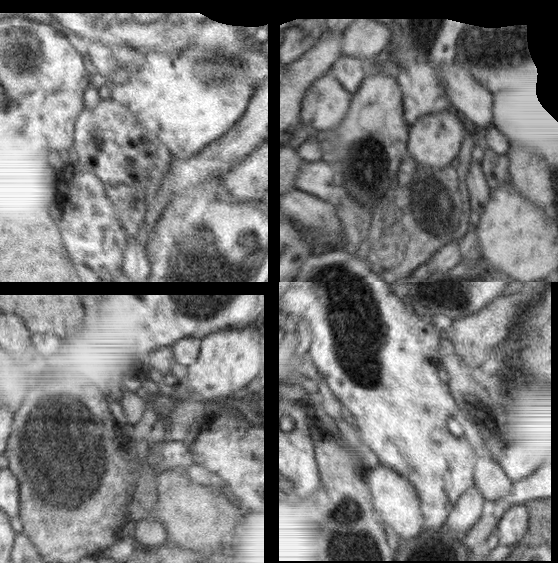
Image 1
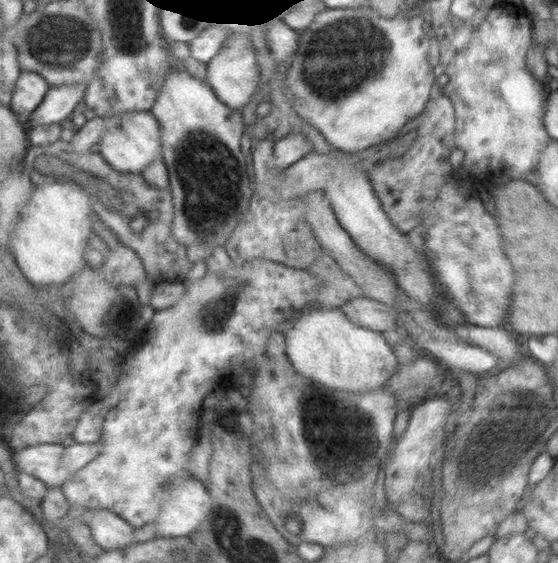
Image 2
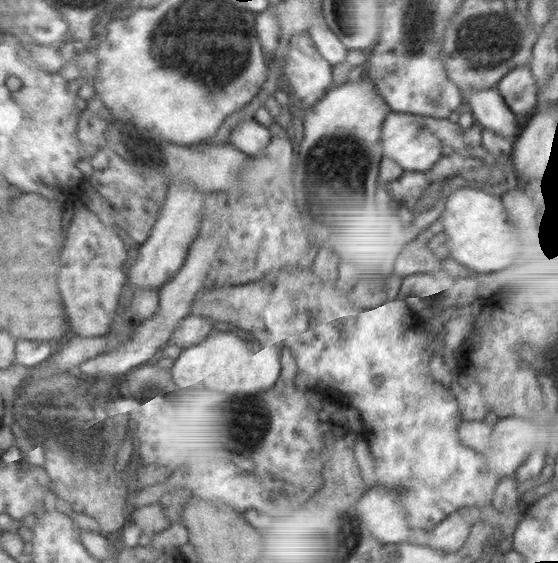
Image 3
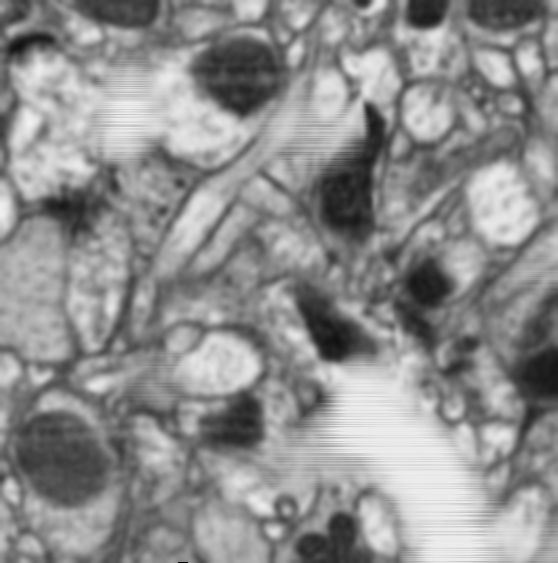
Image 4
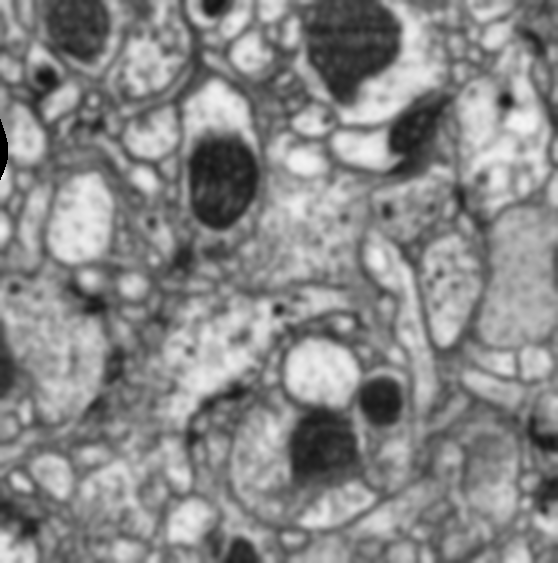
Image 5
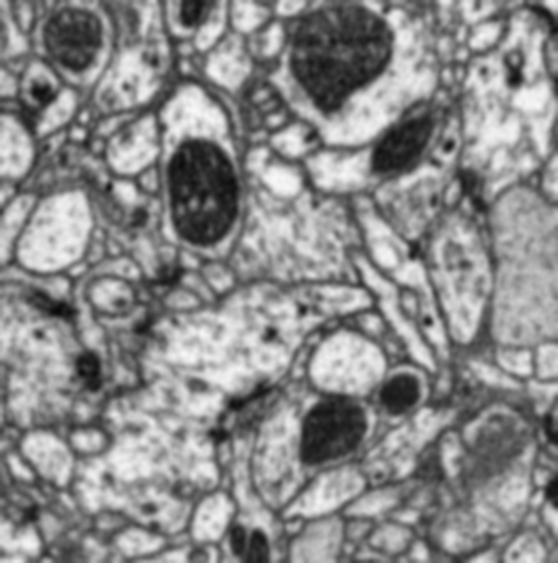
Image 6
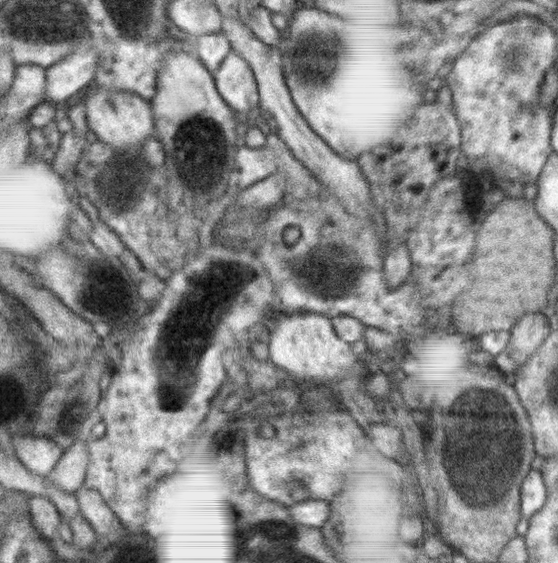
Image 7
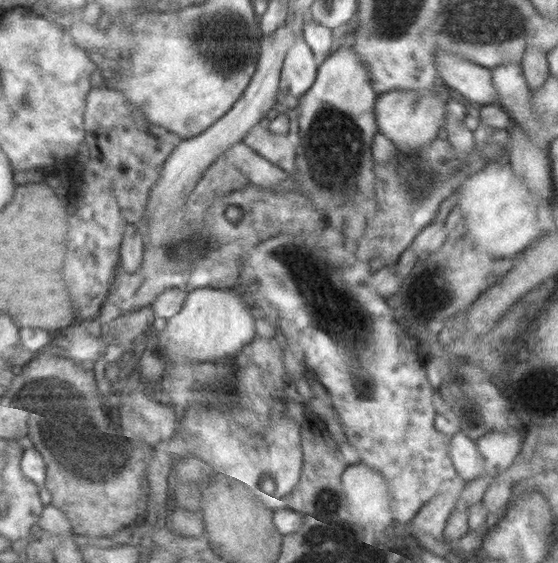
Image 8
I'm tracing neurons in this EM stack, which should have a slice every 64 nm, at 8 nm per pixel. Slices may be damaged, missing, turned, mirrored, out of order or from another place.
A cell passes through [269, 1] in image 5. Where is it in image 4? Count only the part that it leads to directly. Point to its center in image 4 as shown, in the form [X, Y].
[333, 24]

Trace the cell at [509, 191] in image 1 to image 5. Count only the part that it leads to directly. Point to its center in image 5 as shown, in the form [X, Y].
[80, 232]

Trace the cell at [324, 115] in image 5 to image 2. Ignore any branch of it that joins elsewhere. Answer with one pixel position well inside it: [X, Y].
[289, 150]

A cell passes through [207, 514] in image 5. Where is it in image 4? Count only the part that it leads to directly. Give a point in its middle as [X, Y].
[378, 521]

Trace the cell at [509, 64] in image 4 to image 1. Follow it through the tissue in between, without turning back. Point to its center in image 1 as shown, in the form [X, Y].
[466, 93]

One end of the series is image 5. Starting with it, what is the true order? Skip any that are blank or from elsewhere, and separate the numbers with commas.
5, 6, 3, 2, 4, 8, 7, 1

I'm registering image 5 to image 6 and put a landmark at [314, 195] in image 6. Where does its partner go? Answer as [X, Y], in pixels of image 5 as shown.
[332, 171]

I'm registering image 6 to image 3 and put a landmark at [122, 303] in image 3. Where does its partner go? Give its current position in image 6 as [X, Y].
[433, 304]

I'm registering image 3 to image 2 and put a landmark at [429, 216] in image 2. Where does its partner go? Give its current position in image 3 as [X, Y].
[120, 225]

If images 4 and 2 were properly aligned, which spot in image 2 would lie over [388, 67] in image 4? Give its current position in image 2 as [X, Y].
[165, 93]

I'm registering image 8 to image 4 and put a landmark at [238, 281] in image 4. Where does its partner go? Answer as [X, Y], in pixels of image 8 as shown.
[218, 244]

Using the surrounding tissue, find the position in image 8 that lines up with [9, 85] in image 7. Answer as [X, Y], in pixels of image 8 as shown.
[527, 85]

